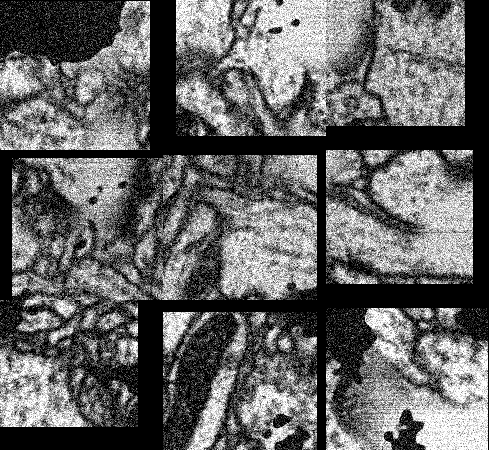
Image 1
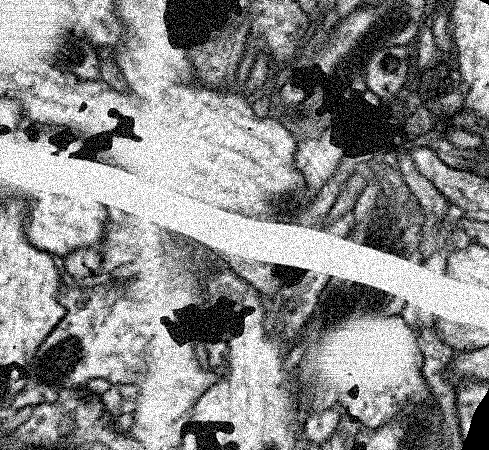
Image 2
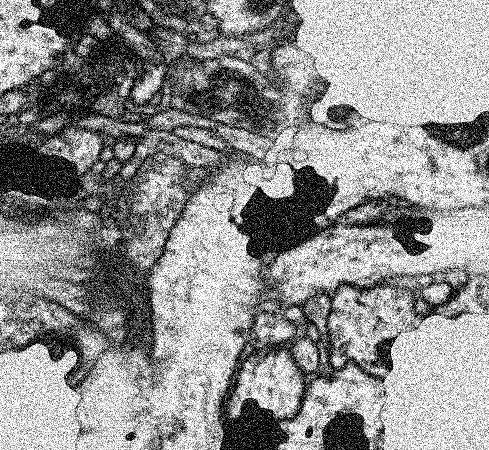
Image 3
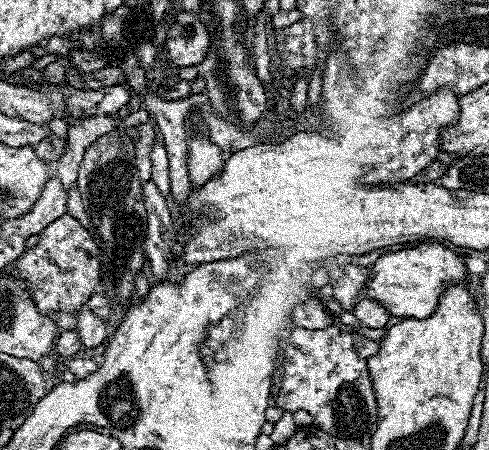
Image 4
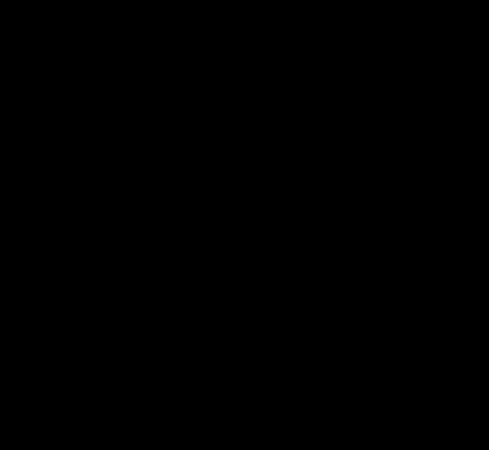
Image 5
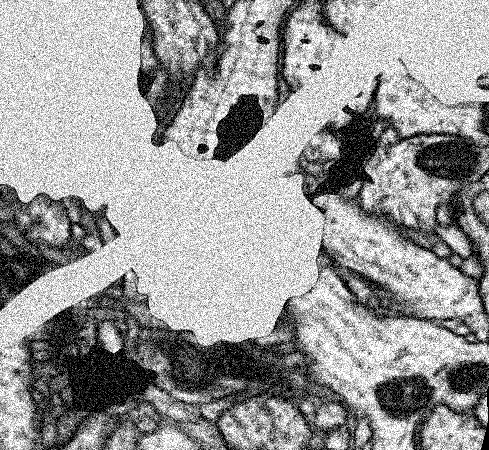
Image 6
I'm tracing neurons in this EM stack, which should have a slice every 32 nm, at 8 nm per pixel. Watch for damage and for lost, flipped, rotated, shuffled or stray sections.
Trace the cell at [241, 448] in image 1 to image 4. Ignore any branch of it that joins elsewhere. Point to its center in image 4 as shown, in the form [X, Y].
[281, 20]

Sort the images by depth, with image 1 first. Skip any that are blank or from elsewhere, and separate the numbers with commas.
1, 2, 4, 6, 3

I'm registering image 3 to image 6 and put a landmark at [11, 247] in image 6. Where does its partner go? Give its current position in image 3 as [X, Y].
[53, 113]

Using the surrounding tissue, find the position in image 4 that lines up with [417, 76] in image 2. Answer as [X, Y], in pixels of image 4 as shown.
[156, 30]

